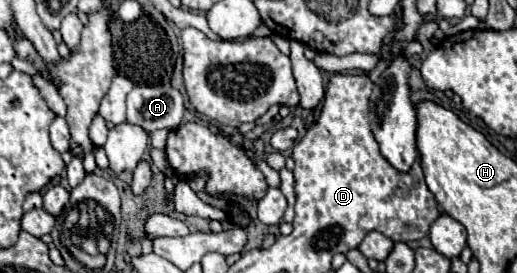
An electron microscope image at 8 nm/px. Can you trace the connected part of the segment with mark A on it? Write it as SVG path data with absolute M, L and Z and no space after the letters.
M135 86L127 96L127 122L153 134L161 128L175 130L183 120L183 96L173 86Z

